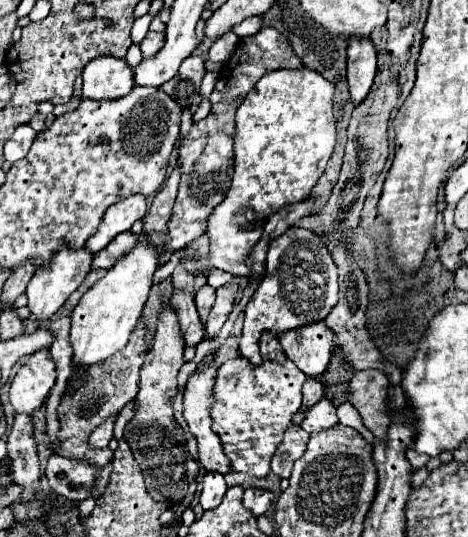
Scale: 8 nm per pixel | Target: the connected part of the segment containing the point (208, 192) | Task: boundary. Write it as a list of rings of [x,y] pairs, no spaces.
[[[262,28],[258,34],[242,38],[232,54],[232,58],[224,64],[216,88],[210,94],[212,112],[208,118],[194,122],[190,132],[182,138],[178,148],[178,162],[182,166],[182,178],[178,186],[178,196],[174,204],[174,214],[170,218],[170,232],[164,236],[164,242],[156,242],[154,234],[150,234],[150,242],[162,254],[164,248],[180,250],[188,242],[196,240],[206,232],[206,222],[212,210],[224,200],[230,180],[234,174],[234,152],[232,152],[232,138],[234,138],[234,114],[246,94],[254,88],[254,84],[268,72],[280,68],[302,68],[300,58],[292,54],[288,42],[278,30]]]

